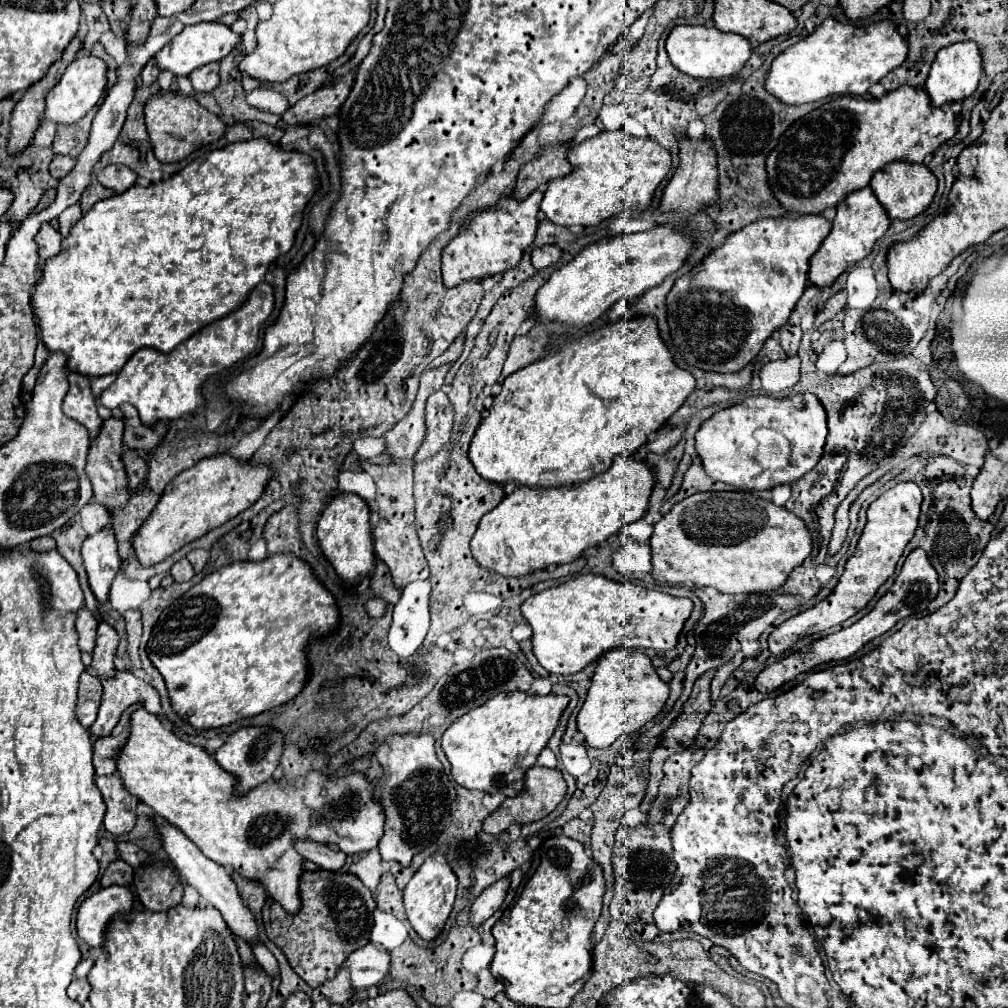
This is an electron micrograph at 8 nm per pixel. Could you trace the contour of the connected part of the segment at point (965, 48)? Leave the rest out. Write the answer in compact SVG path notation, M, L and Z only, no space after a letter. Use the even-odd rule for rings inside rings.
M960 42L960 44L952 44L952 46L942 48L932 62L928 80L924 82L924 90L930 96L930 104L932 106L944 106L944 104L968 98L970 94L974 94L974 90L980 82L982 70L984 70L984 66L982 66L980 50L974 42Z

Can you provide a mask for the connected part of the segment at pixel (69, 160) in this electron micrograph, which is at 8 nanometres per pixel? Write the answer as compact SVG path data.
M56 156L50 164L50 172L54 178L64 178L72 168L74 168L76 160L72 156Z

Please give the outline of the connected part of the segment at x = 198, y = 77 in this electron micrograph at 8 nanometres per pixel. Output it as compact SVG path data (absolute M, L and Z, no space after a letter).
M212 62L204 68L196 68L196 72L192 72L188 78L198 92L212 92L220 82L218 68L220 68L220 62Z

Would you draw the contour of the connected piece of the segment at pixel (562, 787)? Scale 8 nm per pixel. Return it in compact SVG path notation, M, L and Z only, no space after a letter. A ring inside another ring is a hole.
M534 766L532 770L526 772L526 784L524 790L514 796L514 798L506 798L498 810L494 810L486 820L484 820L484 832L488 834L500 834L504 830L508 830L508 826L512 826L514 822L518 824L530 824L536 820L542 820L544 816L548 816L566 796L566 782L562 778L560 770L552 770L552 768L542 768L542 766Z

